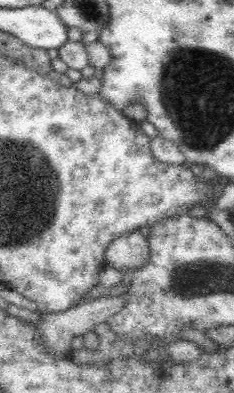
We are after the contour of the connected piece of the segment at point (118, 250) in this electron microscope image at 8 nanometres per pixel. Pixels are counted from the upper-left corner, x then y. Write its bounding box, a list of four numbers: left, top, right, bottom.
[106,231,151,274]

